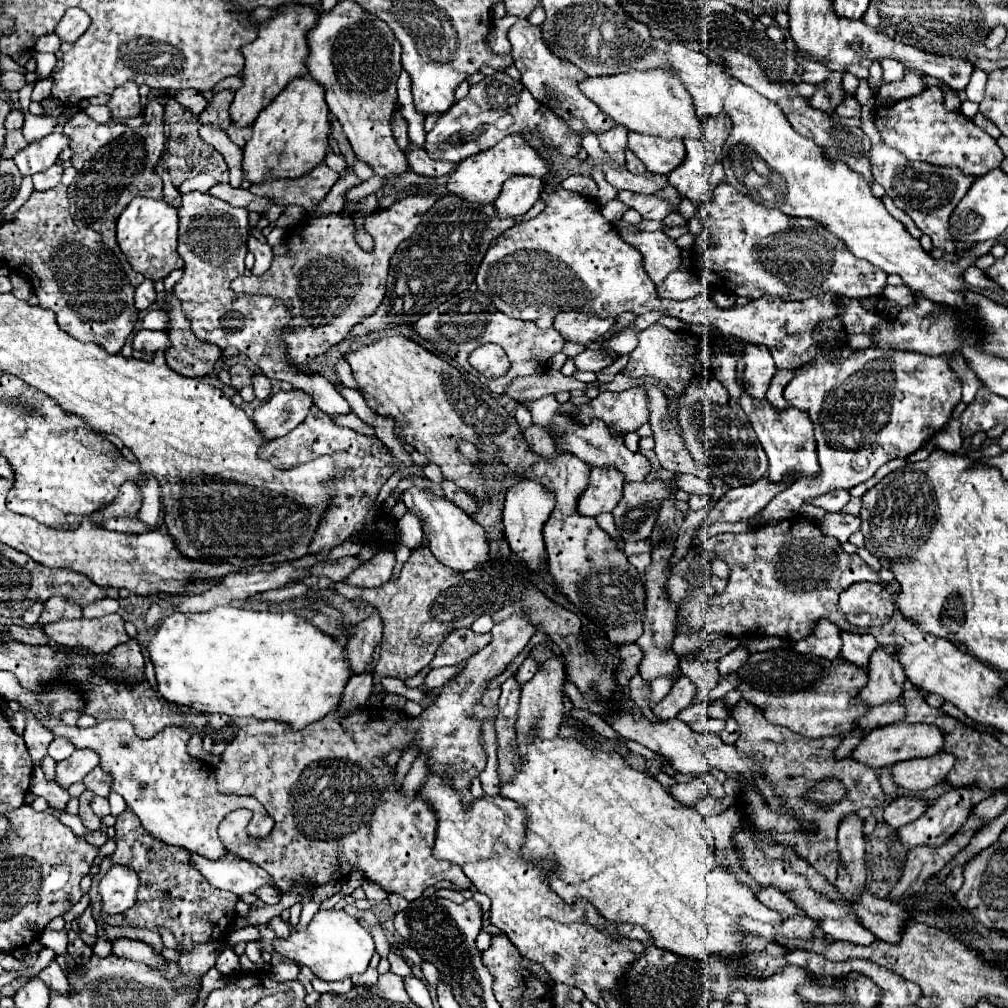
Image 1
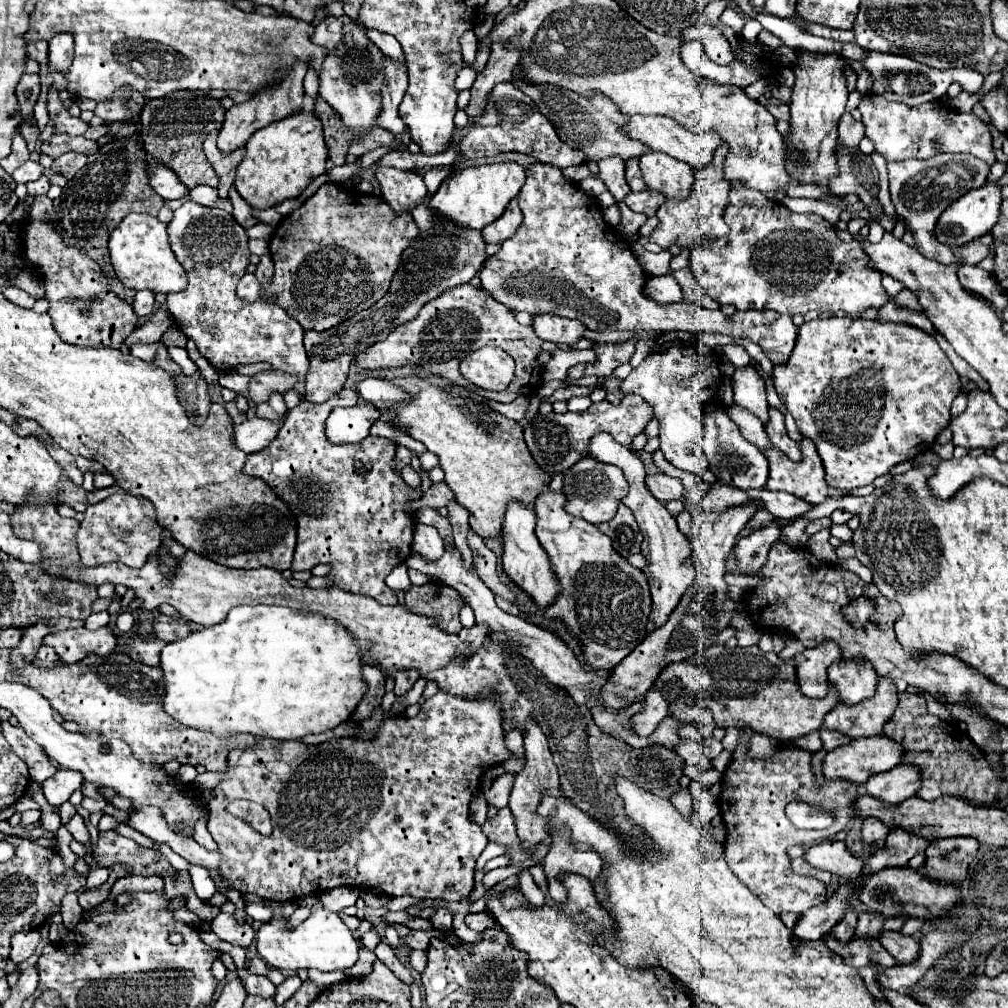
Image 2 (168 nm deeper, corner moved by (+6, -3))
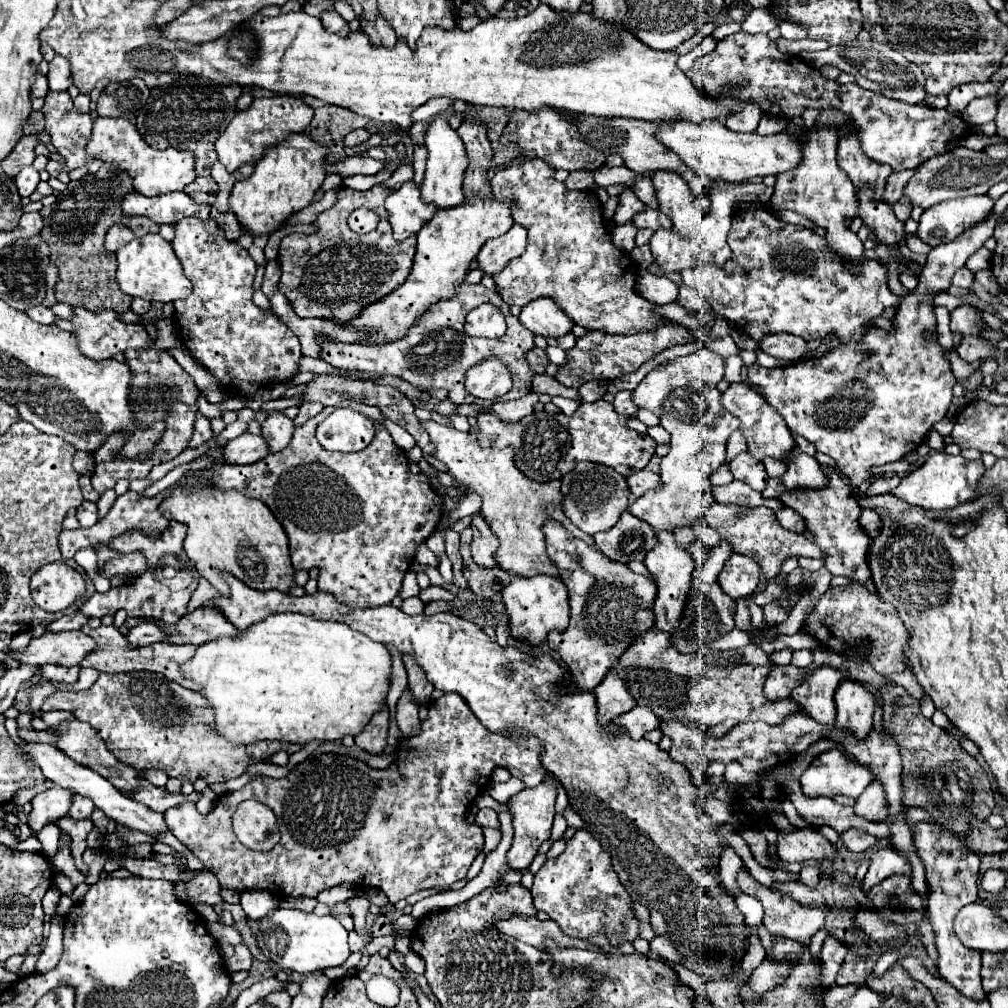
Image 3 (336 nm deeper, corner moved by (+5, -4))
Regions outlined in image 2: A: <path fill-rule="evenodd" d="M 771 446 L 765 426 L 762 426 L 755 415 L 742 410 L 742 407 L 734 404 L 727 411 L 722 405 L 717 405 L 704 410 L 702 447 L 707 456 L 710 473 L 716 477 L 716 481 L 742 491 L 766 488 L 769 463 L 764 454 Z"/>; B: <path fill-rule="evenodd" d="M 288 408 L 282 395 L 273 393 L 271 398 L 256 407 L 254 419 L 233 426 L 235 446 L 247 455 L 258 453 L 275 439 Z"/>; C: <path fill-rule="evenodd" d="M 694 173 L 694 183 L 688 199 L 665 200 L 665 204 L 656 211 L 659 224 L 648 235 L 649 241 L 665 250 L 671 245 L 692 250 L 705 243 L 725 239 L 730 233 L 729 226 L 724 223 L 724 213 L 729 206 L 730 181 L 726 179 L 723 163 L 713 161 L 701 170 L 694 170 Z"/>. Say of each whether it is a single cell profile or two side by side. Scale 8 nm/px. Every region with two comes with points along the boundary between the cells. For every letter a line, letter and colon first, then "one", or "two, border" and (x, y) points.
A: two, border (728, 410), (729, 417), (735, 423), (740, 434), (763, 454)
B: two, border (255, 416), (269, 421), (281, 421)
C: one

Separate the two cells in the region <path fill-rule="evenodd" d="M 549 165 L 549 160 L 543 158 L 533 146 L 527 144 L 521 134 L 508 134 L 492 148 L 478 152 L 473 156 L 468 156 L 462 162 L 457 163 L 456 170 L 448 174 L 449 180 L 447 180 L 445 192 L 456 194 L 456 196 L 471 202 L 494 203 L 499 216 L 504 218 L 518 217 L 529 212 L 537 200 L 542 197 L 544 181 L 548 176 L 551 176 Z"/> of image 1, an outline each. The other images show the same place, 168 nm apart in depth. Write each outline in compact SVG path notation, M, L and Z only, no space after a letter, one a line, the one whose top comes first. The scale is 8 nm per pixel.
M512 133L497 142L492 148L468 156L462 162L457 163L456 170L451 172L447 180L445 192L456 194L476 203L494 203L499 196L504 182L511 175L536 176L546 180L550 175L549 160L543 158L533 146L525 141L519 133Z
M511 175L494 201L499 216L518 217L529 212L542 197L544 181L536 176Z

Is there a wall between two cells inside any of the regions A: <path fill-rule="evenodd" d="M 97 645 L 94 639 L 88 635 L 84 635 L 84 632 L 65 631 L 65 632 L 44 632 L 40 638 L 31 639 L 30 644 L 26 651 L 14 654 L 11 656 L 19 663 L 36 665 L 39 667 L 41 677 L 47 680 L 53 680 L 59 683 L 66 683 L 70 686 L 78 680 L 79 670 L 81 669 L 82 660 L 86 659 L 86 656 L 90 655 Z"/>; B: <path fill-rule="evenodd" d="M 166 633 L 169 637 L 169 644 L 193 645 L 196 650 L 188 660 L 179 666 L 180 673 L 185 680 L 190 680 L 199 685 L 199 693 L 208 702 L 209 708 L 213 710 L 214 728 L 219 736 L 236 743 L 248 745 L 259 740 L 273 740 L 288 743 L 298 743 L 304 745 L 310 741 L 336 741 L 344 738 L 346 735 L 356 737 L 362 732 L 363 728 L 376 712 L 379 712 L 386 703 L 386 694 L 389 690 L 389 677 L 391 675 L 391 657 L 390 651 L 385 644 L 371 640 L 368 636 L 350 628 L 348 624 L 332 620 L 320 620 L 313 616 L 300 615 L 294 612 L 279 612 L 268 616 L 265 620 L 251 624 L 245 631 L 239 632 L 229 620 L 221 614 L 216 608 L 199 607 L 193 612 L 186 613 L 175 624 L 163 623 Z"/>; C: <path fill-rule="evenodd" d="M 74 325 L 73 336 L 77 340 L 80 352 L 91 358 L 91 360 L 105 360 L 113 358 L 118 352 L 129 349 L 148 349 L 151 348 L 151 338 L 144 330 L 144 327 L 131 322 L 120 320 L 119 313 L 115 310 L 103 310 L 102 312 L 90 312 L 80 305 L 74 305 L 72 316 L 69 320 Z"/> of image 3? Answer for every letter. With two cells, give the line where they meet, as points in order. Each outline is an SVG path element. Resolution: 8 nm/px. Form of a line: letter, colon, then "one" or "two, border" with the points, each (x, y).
A: two, border (78, 665), (66, 666), (56, 663), (45, 663), (39, 667)
B: two, border (239, 633), (233, 636), (221, 636), (210, 639), (196, 647)
C: one

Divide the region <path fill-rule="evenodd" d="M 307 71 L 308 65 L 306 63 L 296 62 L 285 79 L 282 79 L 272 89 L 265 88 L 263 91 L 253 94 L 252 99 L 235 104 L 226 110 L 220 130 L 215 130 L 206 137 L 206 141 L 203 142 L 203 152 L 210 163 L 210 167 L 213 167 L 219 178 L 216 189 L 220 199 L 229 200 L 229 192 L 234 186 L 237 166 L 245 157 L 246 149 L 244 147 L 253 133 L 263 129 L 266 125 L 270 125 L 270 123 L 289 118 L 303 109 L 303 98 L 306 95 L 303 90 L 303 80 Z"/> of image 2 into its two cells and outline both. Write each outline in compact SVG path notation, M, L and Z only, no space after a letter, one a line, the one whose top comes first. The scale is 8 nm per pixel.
M298 61L285 76L285 79L282 79L272 89L265 88L263 91L253 94L252 99L235 104L226 110L224 121L216 139L216 145L221 154L229 155L236 149L244 148L253 133L259 129L299 113L303 109L303 98L306 95L303 90L303 80L307 71L308 65Z
M215 130L206 137L206 141L203 142L203 152L210 163L210 167L213 167L215 174L219 178L216 189L220 199L229 200L229 192L234 186L236 169L243 161L246 149L236 149L229 155L221 154L216 145L218 133L219 130Z

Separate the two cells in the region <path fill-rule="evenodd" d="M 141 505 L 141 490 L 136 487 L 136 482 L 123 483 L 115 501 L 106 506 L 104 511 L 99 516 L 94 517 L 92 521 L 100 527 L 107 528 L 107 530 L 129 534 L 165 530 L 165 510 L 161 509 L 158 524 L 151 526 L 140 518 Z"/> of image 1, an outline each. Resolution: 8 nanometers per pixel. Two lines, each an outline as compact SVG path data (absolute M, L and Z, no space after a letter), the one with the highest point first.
M136 482L123 483L115 501L104 508L99 516L92 519L93 523L100 525L100 521L106 517L119 517L136 515L142 505L141 490L136 487Z
M161 509L161 513L159 513L160 520L158 524L154 524L153 526L143 522L139 513L130 516L106 517L100 521L99 526L107 528L107 530L129 534L142 534L153 530L163 531L165 530L165 514L165 510Z

